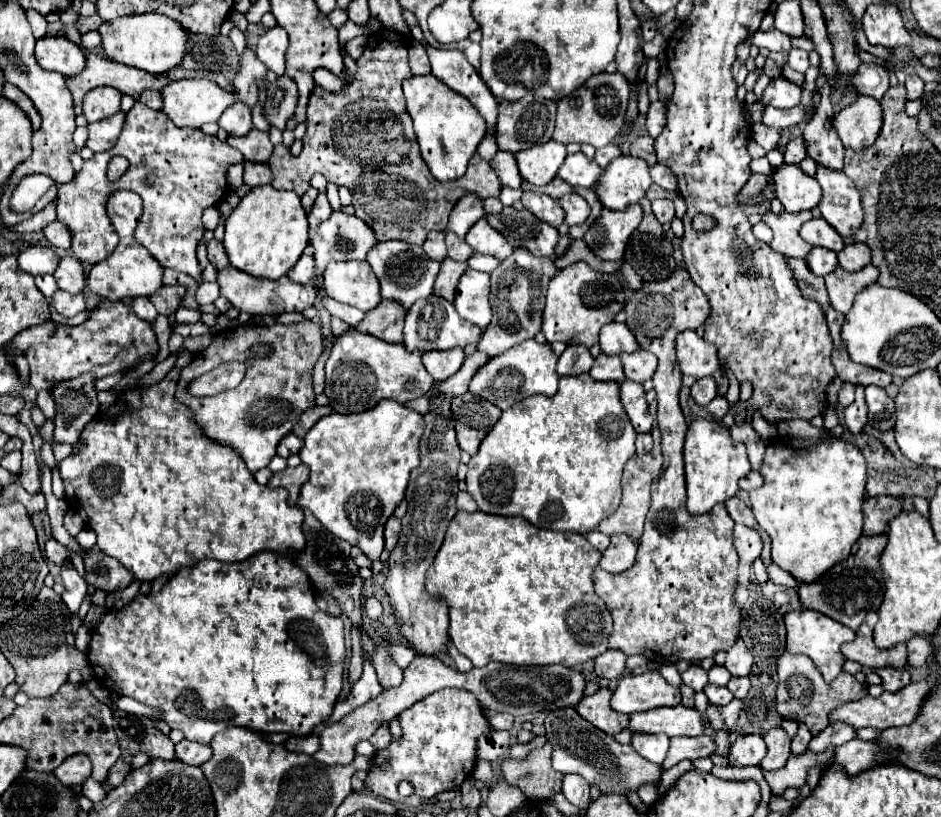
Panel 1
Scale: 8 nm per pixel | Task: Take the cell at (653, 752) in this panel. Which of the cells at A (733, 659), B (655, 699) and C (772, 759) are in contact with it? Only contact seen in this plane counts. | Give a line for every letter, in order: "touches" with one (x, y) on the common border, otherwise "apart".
A: apart
B: apart
C: apart

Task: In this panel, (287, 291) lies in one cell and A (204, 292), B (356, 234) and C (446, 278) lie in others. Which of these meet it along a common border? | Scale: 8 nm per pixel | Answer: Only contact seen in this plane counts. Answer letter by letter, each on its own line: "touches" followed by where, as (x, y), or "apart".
A: touches (218, 287)
B: touches (313, 287)
C: apart

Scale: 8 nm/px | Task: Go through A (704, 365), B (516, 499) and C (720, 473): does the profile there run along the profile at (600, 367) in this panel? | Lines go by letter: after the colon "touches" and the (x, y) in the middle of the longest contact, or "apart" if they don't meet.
A: apart
B: touches (602, 380)
C: apart

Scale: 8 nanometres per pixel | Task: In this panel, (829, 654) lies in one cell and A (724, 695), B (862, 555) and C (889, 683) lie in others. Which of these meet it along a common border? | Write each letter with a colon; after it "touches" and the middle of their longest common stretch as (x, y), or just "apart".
A: apart
B: touches (830, 617)
C: apart

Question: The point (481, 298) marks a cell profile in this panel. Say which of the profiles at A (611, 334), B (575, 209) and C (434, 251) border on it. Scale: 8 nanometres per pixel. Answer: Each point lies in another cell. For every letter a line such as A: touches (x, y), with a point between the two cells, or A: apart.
A: apart
B: apart
C: apart

